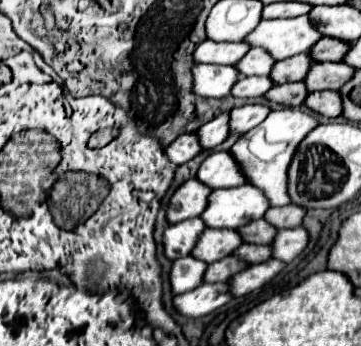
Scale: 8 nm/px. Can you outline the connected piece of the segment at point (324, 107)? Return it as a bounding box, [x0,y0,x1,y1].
[303,91,341,117]

